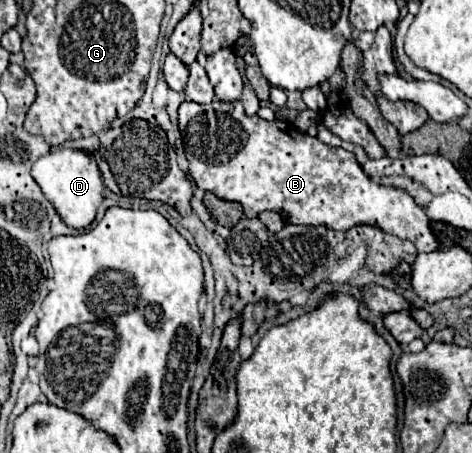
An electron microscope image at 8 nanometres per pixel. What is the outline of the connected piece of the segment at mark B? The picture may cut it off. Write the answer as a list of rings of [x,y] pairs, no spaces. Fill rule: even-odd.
[[[182,102],[178,122],[190,174],[198,188],[222,200],[240,202],[248,218],[276,210],[292,224],[326,224],[334,230],[372,224],[410,240],[418,252],[440,248],[424,208],[406,190],[372,182],[362,172],[354,154],[344,148],[332,148],[318,138],[300,134],[292,124],[282,120],[266,122],[258,114],[246,116],[242,102]],[[248,140],[250,150],[244,150]]]

